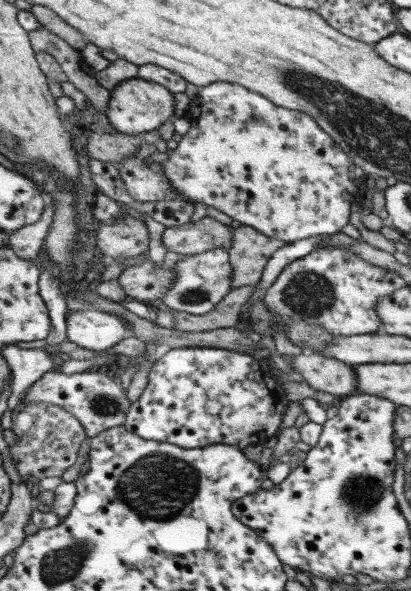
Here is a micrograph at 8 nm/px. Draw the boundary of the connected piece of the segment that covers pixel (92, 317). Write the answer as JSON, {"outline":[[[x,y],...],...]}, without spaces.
{"outline":[[[109,310],[67,311],[67,340],[88,348],[102,351],[133,336],[127,322]]]}

